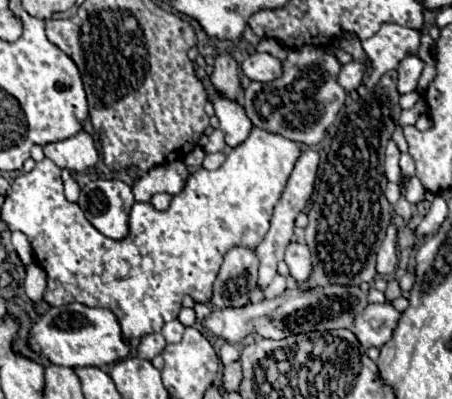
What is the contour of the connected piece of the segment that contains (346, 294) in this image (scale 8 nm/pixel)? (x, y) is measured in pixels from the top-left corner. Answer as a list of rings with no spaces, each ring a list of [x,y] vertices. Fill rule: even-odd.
[[[346,286],[346,288],[312,288],[310,292],[302,292],[300,288],[286,288],[284,294],[262,300],[260,304],[246,304],[242,308],[222,308],[212,310],[208,318],[202,320],[202,326],[218,338],[224,338],[230,344],[238,344],[248,334],[258,334],[262,338],[274,338],[282,340],[290,334],[302,334],[302,332],[314,332],[314,330],[334,330],[334,328],[350,328],[354,322],[354,316],[362,312],[362,308],[368,306],[366,292],[362,292],[358,286]]]

